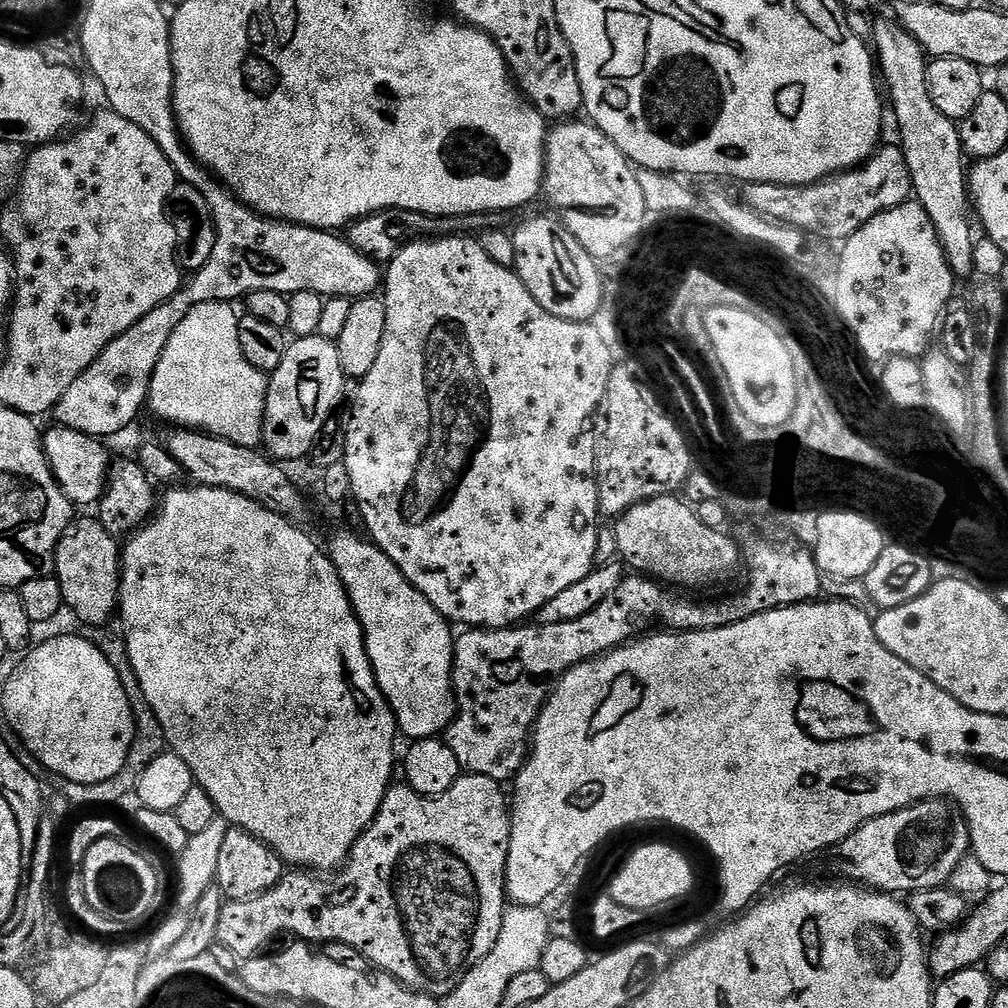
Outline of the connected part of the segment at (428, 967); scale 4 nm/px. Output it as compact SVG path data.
M461 775L449 792L438 797L418 794L404 782L398 784L389 787L379 814L372 819L372 825L357 838L356 845L352 847L351 856L348 857L339 871L335 874L313 874L308 870L292 870L282 877L274 887L266 890L266 894L258 894L258 898L227 901L218 918L216 943L221 944L237 958L249 958L257 955L263 949L260 947L271 936L276 936L279 932L293 932L294 935L301 936L304 939L301 941L304 942L312 942L308 940L334 940L340 944L344 943L348 948L354 947L360 952L365 952L368 955L369 962L367 961L367 963L369 965L377 966L381 971L387 972L388 975L393 976L414 992L424 992L428 996L442 998L455 990L463 976L479 960L486 958L486 954L490 954L490 950L494 950L494 946L498 942L498 934L502 930L506 911L504 871L508 861L508 847L512 833L510 804L506 799L506 792L504 796L503 790L500 789L503 788L501 781L491 780L485 776Z

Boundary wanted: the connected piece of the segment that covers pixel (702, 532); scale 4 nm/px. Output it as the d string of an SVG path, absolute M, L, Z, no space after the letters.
M674 494L635 504L614 525L618 556L626 560L625 565L669 585L686 588L708 586L726 579L742 562L739 543L736 544L725 531L706 526L699 520L697 511Z

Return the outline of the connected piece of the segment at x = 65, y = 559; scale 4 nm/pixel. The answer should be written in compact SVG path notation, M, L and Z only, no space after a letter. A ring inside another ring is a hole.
M77 519L56 548L54 575L62 586L67 611L72 611L84 624L104 624L111 616L113 619L120 602L121 563L122 548L117 537L108 533L99 519Z

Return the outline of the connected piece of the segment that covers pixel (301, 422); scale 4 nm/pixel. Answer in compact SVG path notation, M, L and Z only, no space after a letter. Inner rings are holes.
M318 335L293 339L278 370L270 373L268 381L262 441L267 455L280 462L307 457L320 439L324 423L337 411L336 403L344 392L344 384L346 377L333 341Z

